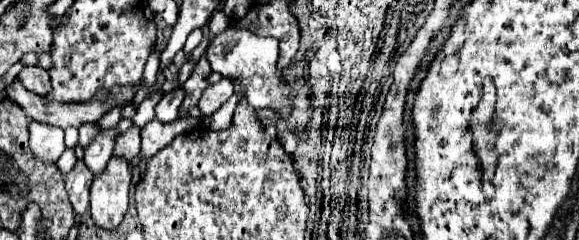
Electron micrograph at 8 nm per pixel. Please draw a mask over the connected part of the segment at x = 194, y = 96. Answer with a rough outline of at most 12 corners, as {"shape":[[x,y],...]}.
{"shape":[[206,56],[198,62],[184,84],[186,98],[180,106],[180,118],[196,106],[208,86],[210,66]]}

